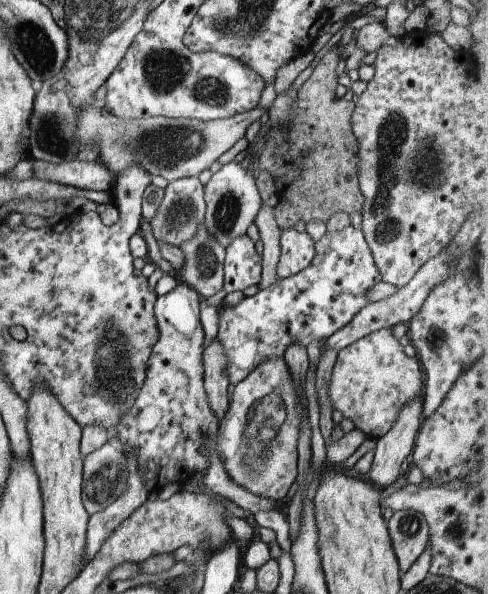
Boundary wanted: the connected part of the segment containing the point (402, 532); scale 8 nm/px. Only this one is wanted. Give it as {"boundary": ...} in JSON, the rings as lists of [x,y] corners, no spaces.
{"boundary":[[[402,509],[394,511],[388,529],[400,571],[407,572],[427,548],[430,538],[428,522],[420,512]]]}

